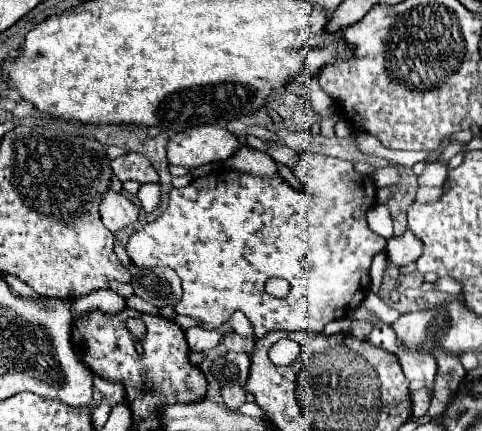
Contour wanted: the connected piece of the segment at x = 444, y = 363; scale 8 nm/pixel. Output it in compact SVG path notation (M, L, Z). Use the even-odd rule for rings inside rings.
M441 347L435 349L435 359L437 359L437 379L435 379L435 397L429 407L431 415L439 415L447 403L447 397L451 397L457 389L457 383L465 377L465 369L459 361L457 355L451 355L443 351Z

